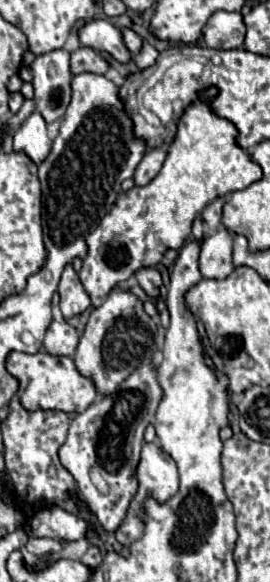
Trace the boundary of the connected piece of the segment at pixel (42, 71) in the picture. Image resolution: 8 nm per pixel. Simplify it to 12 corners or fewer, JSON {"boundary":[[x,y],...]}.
{"boundary":[[69,52],[31,64],[35,106],[47,124],[71,102]]}

